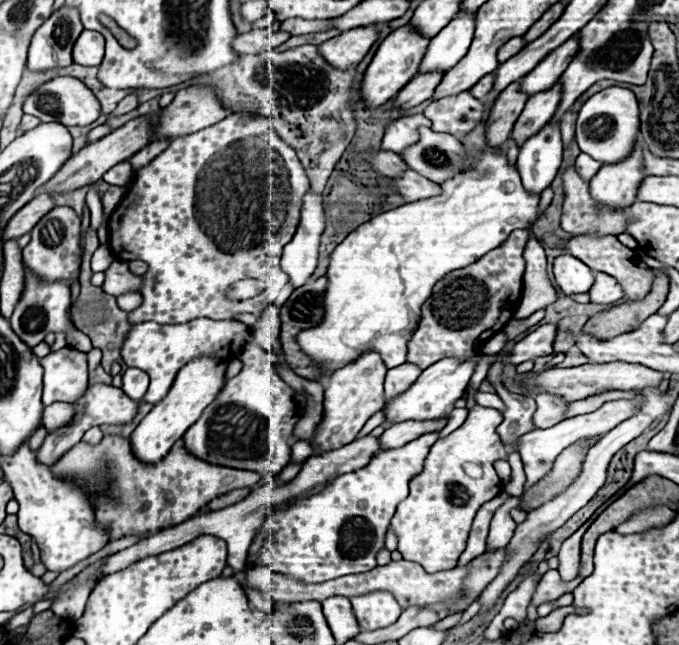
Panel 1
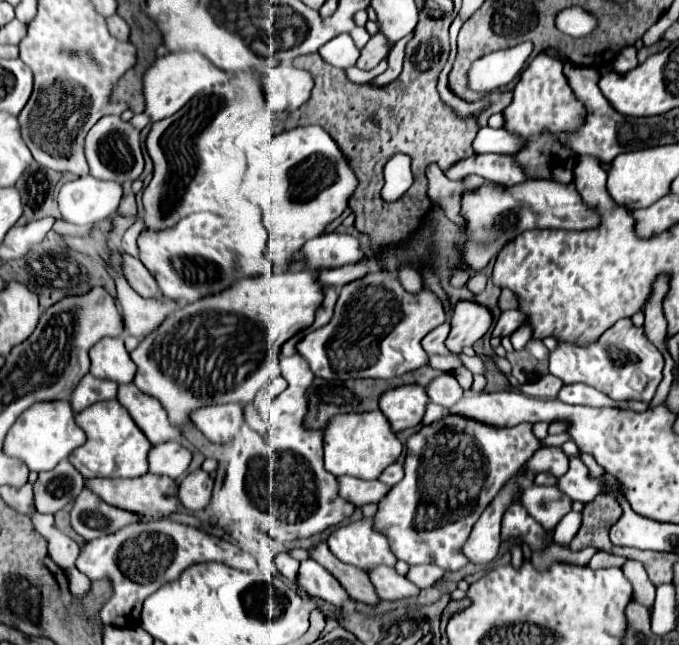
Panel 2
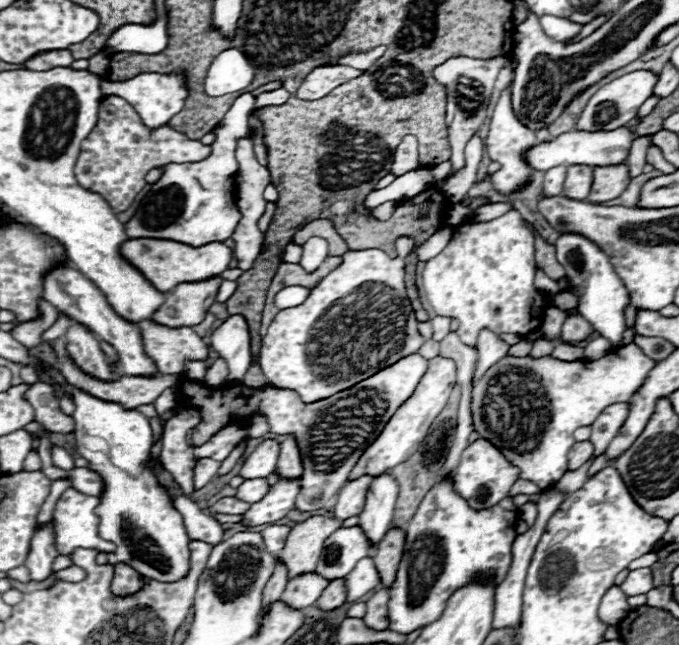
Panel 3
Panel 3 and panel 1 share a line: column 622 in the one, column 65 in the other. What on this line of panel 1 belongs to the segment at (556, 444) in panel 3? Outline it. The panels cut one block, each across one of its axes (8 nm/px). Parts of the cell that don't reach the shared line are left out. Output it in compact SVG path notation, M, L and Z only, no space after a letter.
M66 346L62 350L56 350L44 358L40 358L40 364L44 366L44 394L42 402L44 406L50 406L54 402L76 402L86 386L88 386L88 358L86 354Z

